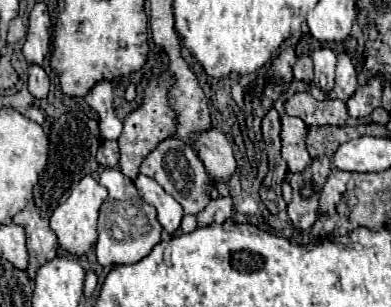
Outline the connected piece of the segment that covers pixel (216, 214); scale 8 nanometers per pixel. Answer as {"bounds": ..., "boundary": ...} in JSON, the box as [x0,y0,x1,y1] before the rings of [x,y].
{"bounds":[197,197,233,227],"boundary":[[[219,197],[219,199],[211,199],[209,205],[197,215],[197,223],[199,227],[211,225],[211,223],[223,223],[231,215],[233,215],[231,197]]]}

